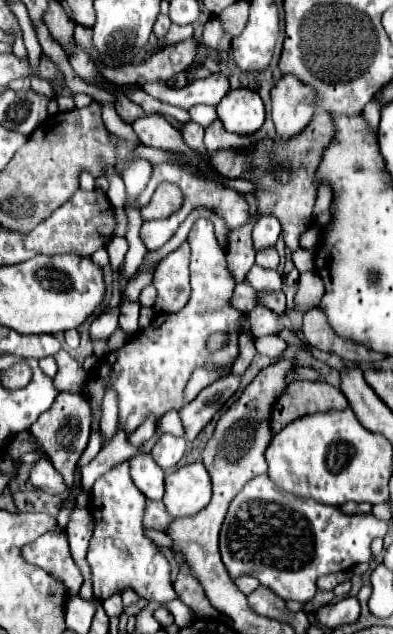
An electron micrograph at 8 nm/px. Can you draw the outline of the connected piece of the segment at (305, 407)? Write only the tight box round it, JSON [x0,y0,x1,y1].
[272,380,346,432]

